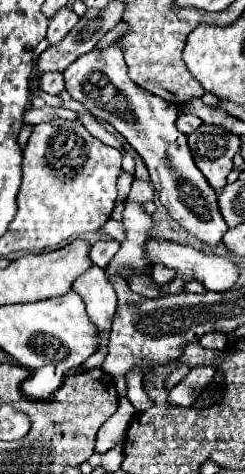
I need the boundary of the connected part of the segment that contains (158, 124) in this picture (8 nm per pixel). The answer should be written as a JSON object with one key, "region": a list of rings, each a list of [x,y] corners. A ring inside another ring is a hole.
{"region":[[[112,43],[106,51],[90,51],[82,55],[64,71],[64,81],[66,91],[76,101],[80,101],[96,119],[110,123],[118,133],[122,133],[130,147],[134,147],[136,153],[144,159],[150,173],[150,183],[158,191],[166,211],[200,241],[216,247],[228,225],[218,211],[216,191],[194,165],[188,137],[176,127],[176,107],[168,101],[160,101],[160,97],[152,97],[152,93],[132,83],[122,49],[116,43]]]}

